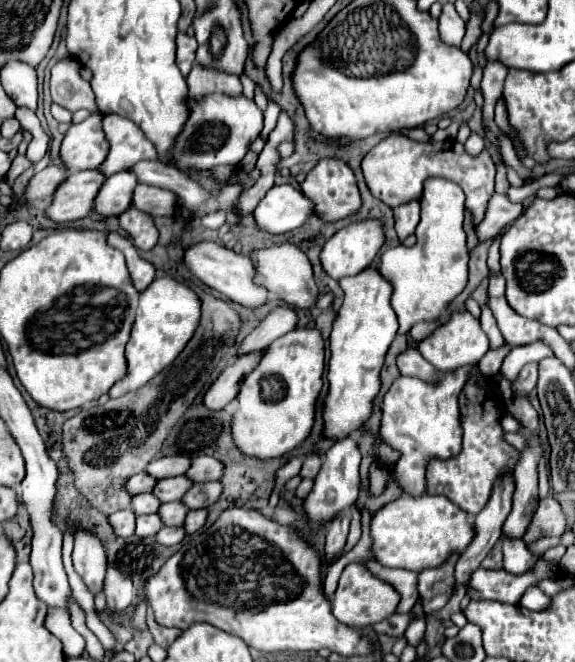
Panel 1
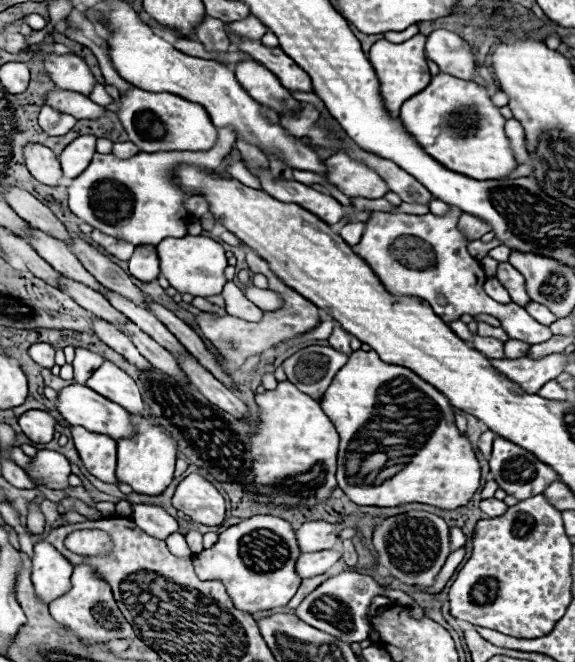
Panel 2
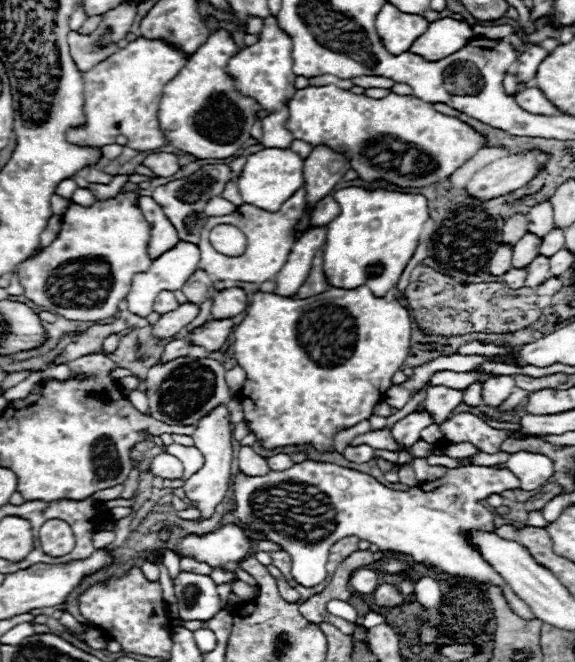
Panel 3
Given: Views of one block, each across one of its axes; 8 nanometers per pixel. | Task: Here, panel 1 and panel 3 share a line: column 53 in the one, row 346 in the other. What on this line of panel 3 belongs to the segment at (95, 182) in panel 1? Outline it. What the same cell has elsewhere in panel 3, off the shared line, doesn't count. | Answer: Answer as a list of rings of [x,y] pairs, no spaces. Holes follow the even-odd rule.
[[[212,318],[212,320],[204,322],[202,326],[198,326],[194,330],[190,334],[190,340],[192,340],[194,346],[202,346],[208,352],[214,352],[226,342],[226,338],[232,332],[232,328],[234,328],[234,320],[232,318],[222,318],[222,320],[214,320]]]

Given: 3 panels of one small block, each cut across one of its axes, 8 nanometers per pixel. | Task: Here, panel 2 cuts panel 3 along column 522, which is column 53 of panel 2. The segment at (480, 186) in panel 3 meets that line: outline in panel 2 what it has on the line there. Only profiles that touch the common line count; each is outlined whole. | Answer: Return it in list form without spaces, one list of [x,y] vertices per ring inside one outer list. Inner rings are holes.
[[[26,144],[24,146],[26,168],[34,178],[38,178],[46,186],[56,186],[62,178],[62,168],[58,158],[52,154],[50,148],[42,144]]]

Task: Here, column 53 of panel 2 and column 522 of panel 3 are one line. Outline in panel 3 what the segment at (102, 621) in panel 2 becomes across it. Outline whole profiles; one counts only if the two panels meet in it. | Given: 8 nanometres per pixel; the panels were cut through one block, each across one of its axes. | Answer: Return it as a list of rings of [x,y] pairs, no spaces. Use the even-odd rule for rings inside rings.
[[[306,460],[300,466],[294,464],[282,472],[270,470],[264,476],[246,476],[238,470],[232,488],[236,518],[242,522],[242,528],[264,534],[268,542],[280,544],[292,558],[292,578],[306,588],[326,578],[326,560],[332,544],[346,536],[358,536],[360,540],[378,544],[382,552],[408,554],[414,562],[434,566],[436,572],[500,584],[510,606],[522,618],[534,618],[504,578],[460,536],[460,530],[466,528],[494,528],[492,514],[478,502],[488,494],[520,488],[520,480],[508,468],[462,466],[448,470],[440,480],[424,482],[410,490],[392,490],[370,474],[338,464]]]

